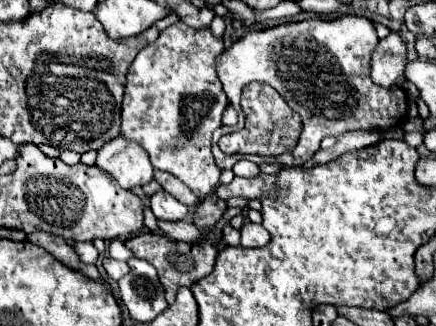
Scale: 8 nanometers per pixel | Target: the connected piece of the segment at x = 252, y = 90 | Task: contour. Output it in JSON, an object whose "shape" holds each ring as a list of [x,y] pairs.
{"shape":[[[253,83],[245,87],[245,93],[241,97],[243,111],[245,111],[245,127],[237,133],[225,135],[219,139],[219,147],[227,155],[245,155],[245,153],[257,153],[257,155],[281,155],[287,151],[293,151],[293,147],[299,141],[301,135],[301,117],[295,113],[279,93],[265,83]]]}

